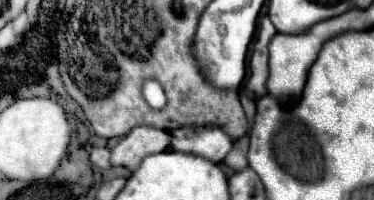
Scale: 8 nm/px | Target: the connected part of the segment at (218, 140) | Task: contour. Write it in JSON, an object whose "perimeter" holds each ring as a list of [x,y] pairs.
{"perimeter":[[[183,127],[171,133],[171,149],[181,153],[193,153],[213,163],[222,162],[223,157],[229,153],[231,145],[233,141],[227,135],[223,135],[219,127],[205,127],[201,131]]]}

